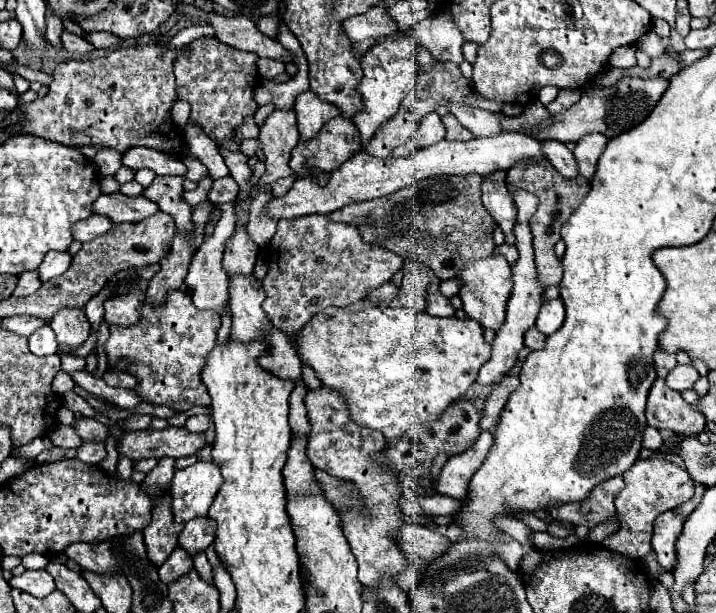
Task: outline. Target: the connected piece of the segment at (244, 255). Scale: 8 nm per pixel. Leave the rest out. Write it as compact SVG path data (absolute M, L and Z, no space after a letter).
M238 226L232 238L226 242L222 268L228 276L252 274L256 264L256 254L258 254L258 246L248 238L246 228Z

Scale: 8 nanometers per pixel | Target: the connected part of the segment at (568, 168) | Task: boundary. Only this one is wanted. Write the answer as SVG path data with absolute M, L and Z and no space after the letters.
M544 142L544 154L548 154L548 158L552 158L550 164L564 178L576 178L580 174L576 160L574 160L574 154L562 142Z

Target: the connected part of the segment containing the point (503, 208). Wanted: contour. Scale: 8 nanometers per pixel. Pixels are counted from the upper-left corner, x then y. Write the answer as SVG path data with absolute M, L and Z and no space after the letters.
M496 172L484 178L482 186L482 202L492 218L498 222L502 232L506 234L506 244L514 246L514 224L516 224L516 204L506 188L506 172Z

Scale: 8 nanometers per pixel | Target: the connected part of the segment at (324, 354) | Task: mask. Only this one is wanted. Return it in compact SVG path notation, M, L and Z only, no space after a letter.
M328 306L318 312L298 332L296 348L300 360L316 372L316 378L336 394L344 396L350 418L364 428L380 430L390 442L400 440L412 424L438 420L444 410L456 402L476 382L478 370L490 360L492 346L484 340L482 326L476 320L434 318L426 312L418 314L410 308L378 308L364 306L358 312Z

